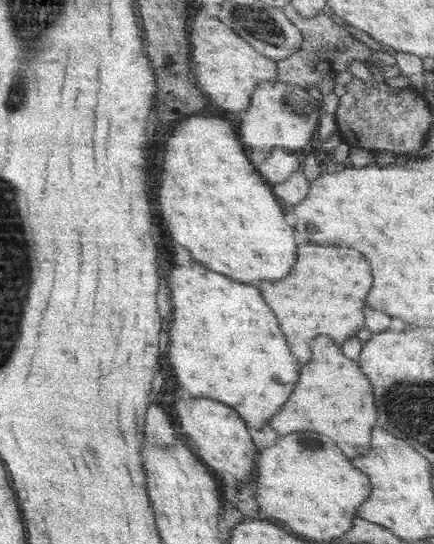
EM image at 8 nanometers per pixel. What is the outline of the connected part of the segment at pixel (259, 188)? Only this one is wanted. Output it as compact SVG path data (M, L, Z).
M192 116L192 118L186 118L184 122L181 120L179 124L176 124L171 136L172 138L167 140L166 149L164 149L164 160L159 171L158 185L161 188L159 192L160 207L162 212L165 213L165 220L168 222L166 227L172 238L176 242L184 244L186 248L190 248L192 256L198 262L202 262L208 268L214 268L216 272L221 272L226 276L234 276L234 280L242 280L244 284L254 284L254 286L260 288L264 280L284 280L286 276L290 276L296 262L298 262L298 242L296 242L296 236L294 236L298 229L288 224L288 220L286 220L287 212L284 212L284 206L280 204L280 200L276 196L275 186L272 186L272 183L268 184L257 166L250 162L250 156L248 156L242 140L236 132L236 125L232 126L230 120L218 118L218 116Z

